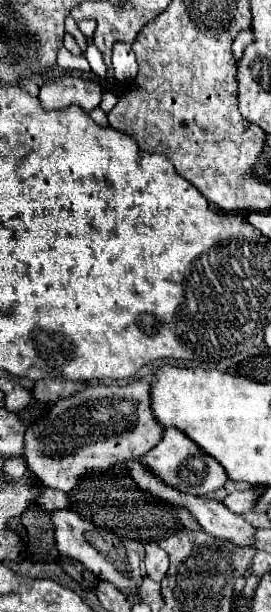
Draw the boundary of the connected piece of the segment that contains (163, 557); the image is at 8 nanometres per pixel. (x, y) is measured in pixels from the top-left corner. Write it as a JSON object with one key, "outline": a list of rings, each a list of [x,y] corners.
{"outline":[[[146,544],[146,558],[144,558],[144,564],[146,564],[146,574],[160,582],[168,570],[168,554],[158,546],[158,544]]]}

